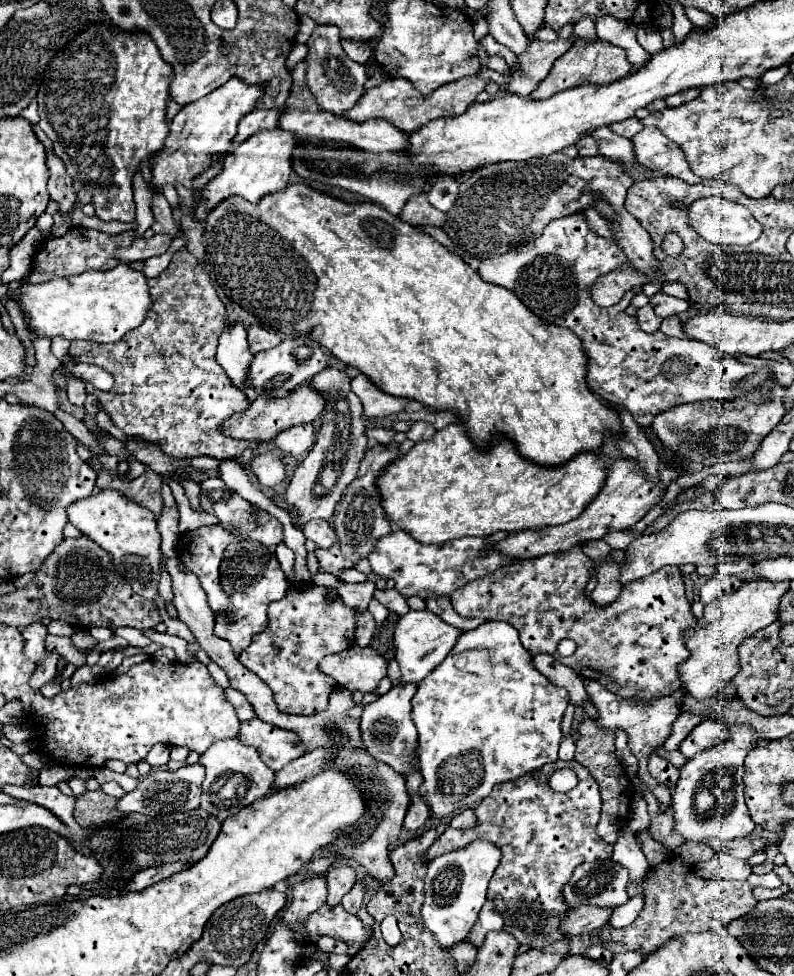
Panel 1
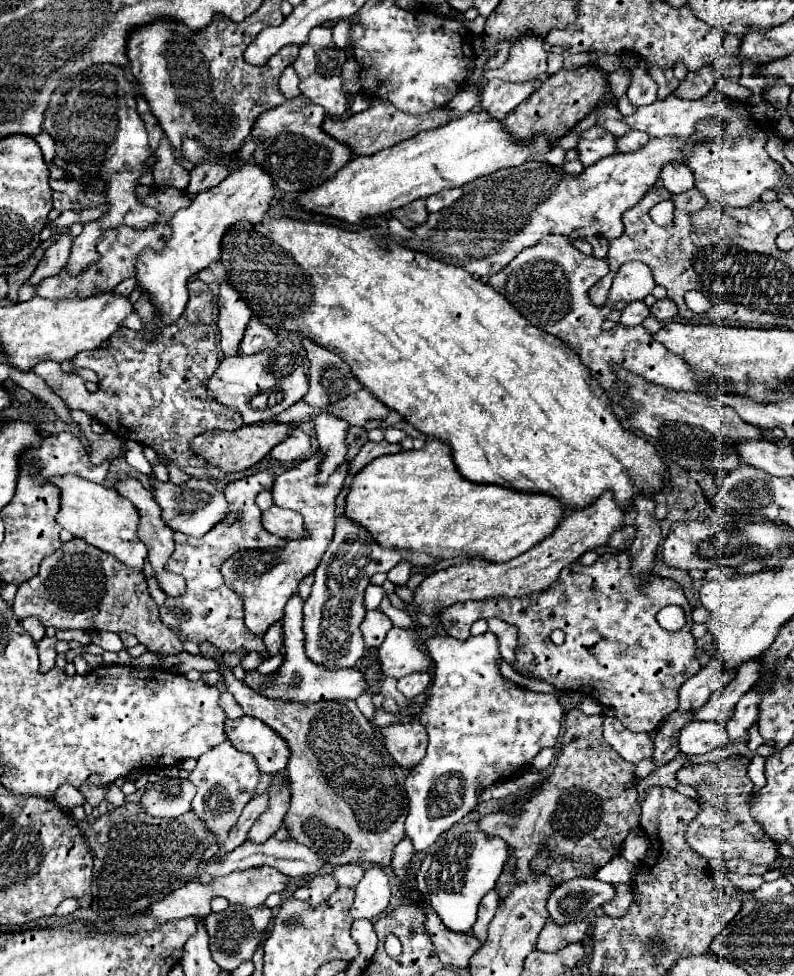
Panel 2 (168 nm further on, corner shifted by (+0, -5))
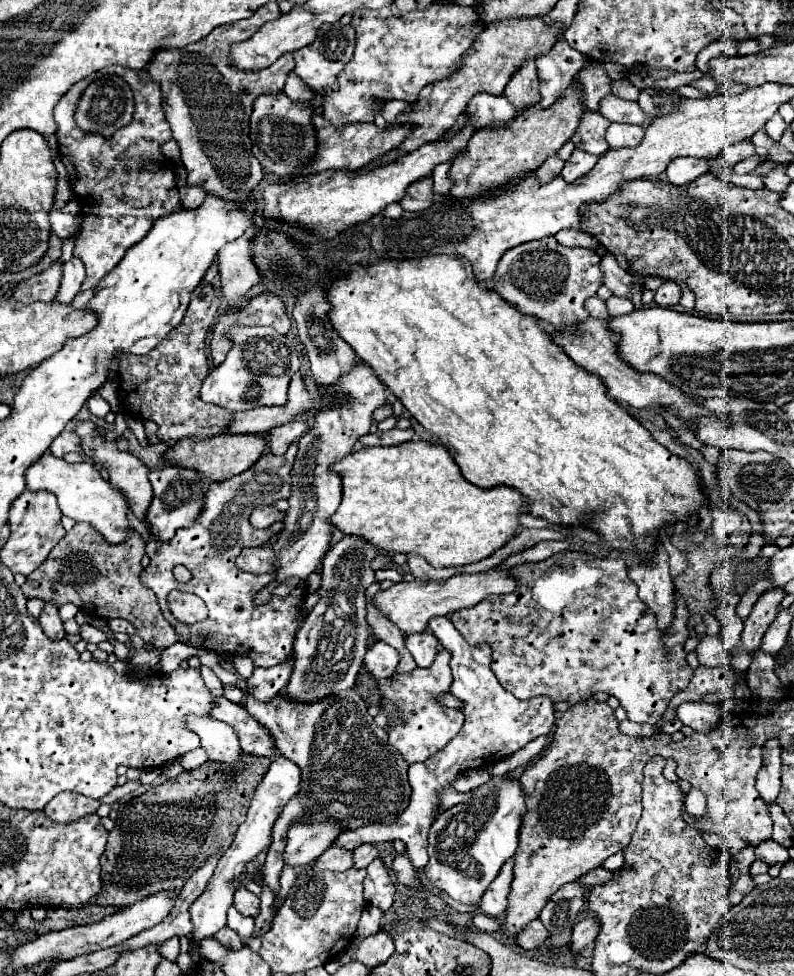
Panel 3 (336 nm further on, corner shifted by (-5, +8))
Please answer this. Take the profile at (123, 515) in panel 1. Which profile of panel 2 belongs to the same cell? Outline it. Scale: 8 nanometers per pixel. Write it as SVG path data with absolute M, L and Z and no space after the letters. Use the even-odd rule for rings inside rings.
M75 475L57 477L53 479L53 483L57 483L57 487L61 489L61 511L57 515L57 523L63 529L71 531L73 537L79 537L89 545L113 555L127 567L143 571L143 565L147 563L147 547L137 537L139 513L129 499L113 489L105 489L103 485L91 483Z

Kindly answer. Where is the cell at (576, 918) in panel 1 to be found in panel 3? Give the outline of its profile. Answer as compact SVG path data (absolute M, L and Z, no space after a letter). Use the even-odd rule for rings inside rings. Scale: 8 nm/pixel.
M532 920L526 930L522 930L522 934L518 934L518 940L516 944L522 948L522 950L534 950L538 948L540 944L544 944L548 938L546 934L546 928L542 926L540 920Z

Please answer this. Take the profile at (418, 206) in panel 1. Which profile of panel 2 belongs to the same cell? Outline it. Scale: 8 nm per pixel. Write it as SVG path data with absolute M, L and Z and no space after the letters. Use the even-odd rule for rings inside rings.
M417 199L405 207L399 207L395 211L391 211L391 215L395 219L399 219L405 227L417 227L421 223L425 223L427 219L427 209L425 209L425 199Z

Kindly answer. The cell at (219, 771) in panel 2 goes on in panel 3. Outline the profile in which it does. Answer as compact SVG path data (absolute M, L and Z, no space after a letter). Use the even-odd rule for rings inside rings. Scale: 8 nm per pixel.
M188 716L186 728L200 738L200 744L208 752L210 760L226 762L234 768L242 766L242 748L238 736L226 722L210 716Z

